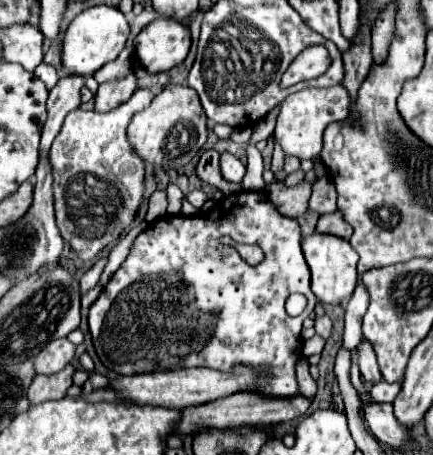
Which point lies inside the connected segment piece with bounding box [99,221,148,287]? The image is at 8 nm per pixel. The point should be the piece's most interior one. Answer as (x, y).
(119, 252)

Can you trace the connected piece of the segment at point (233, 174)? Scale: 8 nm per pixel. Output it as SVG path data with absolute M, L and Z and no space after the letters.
M223 153L221 155L221 173L227 181L241 183L245 177L245 165L237 157L233 157L231 153Z

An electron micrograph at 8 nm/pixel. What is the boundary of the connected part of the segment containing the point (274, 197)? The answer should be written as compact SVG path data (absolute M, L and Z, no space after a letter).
M275 181L265 187L267 199L277 207L277 211L289 219L297 219L307 211L307 201L311 195L311 185L303 181L297 187L285 187L283 183Z

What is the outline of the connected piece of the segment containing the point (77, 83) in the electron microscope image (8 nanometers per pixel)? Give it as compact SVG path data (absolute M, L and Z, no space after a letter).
M61 77L59 83L49 91L49 99L47 99L47 121L41 133L41 147L39 147L39 155L45 157L49 153L49 147L55 139L55 135L61 129L63 117L71 111L77 109L81 105L79 99L79 89L85 85L85 81L81 77Z

